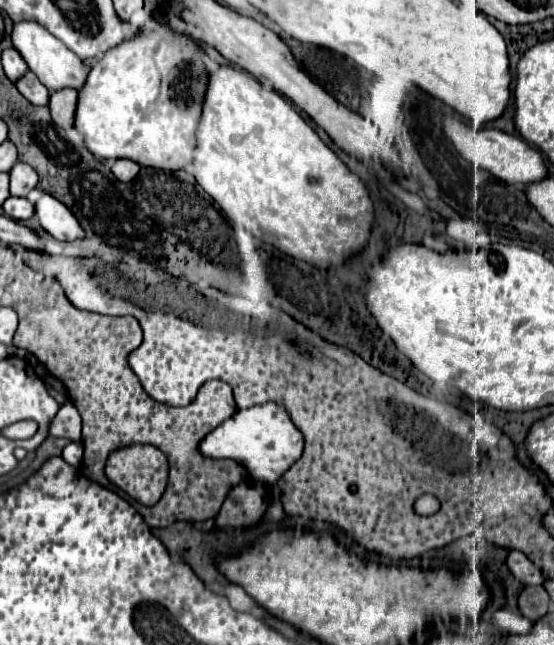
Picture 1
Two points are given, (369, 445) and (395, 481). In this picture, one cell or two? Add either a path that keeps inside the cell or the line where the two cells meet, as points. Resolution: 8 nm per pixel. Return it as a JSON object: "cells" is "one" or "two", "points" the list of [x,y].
{"cells":"one","points":[[373,463]]}

